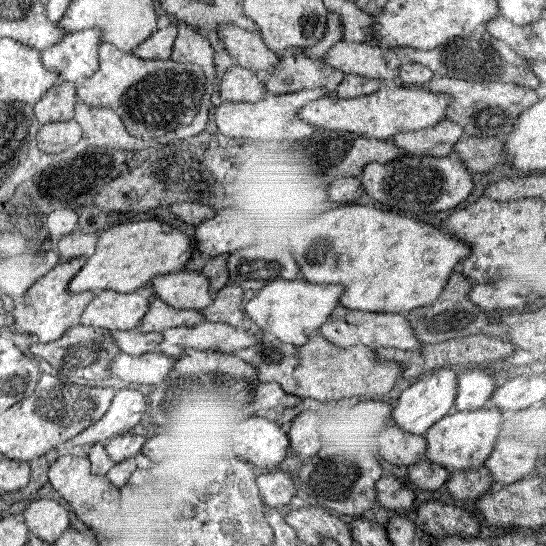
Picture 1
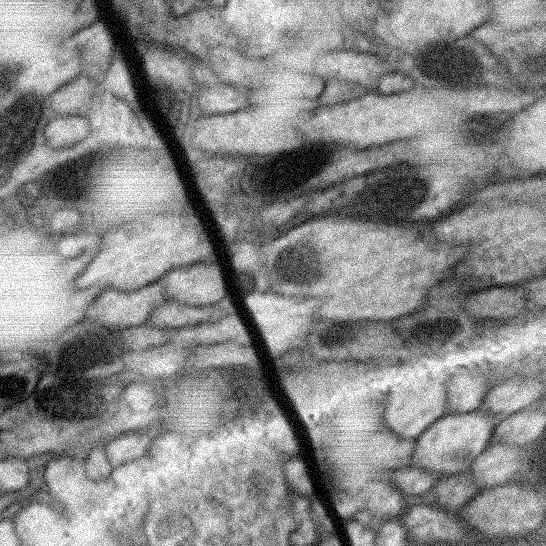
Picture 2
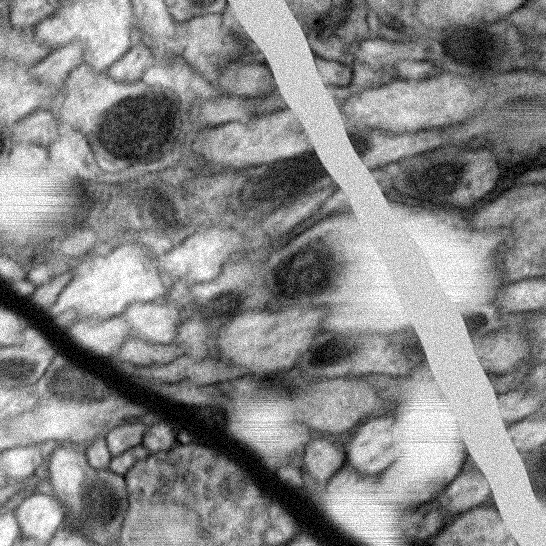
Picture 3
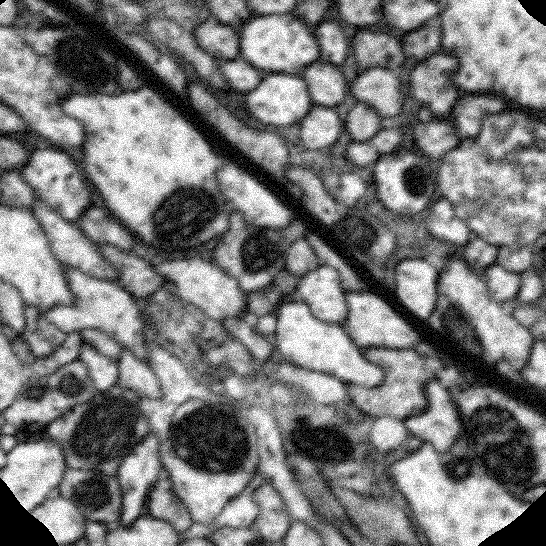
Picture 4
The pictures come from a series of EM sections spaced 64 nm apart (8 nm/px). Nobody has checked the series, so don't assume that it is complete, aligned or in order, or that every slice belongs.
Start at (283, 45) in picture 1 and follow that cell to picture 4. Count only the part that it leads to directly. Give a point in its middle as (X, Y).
(32, 469)

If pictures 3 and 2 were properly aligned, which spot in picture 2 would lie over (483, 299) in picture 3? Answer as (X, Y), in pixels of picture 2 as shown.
(456, 305)

